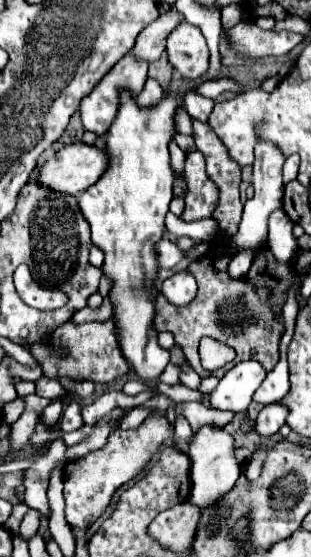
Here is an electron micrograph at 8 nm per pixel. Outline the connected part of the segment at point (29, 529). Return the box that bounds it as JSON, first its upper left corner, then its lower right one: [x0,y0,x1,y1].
[19,509,37,540]

